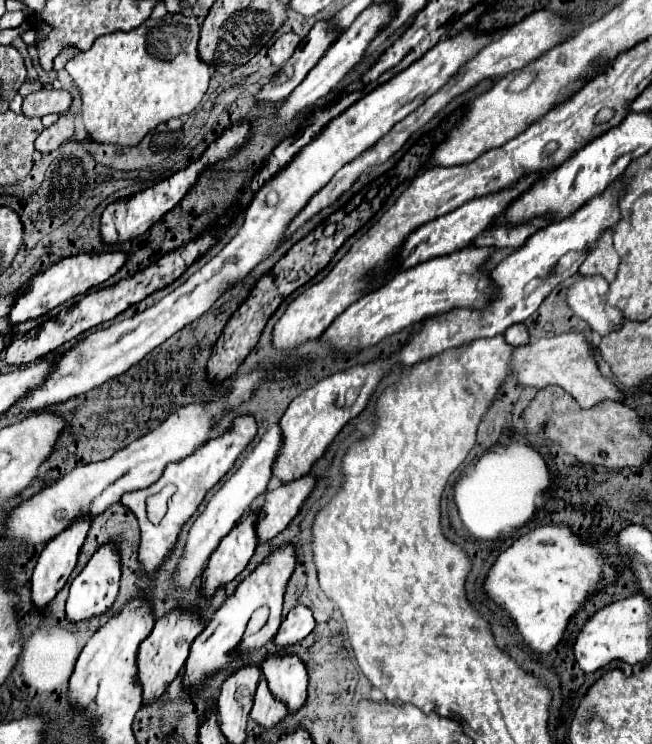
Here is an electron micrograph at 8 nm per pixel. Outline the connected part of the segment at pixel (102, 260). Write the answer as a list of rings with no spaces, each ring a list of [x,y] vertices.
[[[105,252],[105,254],[77,254],[77,256],[69,256],[59,260],[57,264],[53,264],[51,268],[35,274],[27,288],[21,290],[21,294],[15,298],[15,302],[11,304],[11,310],[7,314],[11,324],[19,324],[25,320],[35,320],[45,316],[49,310],[57,308],[59,304],[75,298],[77,294],[87,292],[93,286],[99,286],[101,282],[105,282],[109,276],[113,276],[123,264],[125,264],[127,256],[123,252]]]

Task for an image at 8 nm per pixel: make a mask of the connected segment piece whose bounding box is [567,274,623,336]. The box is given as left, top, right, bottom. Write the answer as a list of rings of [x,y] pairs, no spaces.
[[[599,274],[579,276],[579,280],[575,280],[567,292],[567,304],[575,316],[585,320],[601,336],[609,334],[623,320],[623,314],[605,302],[607,286],[609,284]]]

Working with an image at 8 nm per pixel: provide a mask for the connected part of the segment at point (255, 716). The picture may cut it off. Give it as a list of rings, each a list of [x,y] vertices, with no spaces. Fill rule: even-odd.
[[[261,678],[259,686],[257,686],[257,694],[255,694],[255,704],[251,710],[251,720],[259,722],[259,726],[263,726],[263,728],[273,728],[279,722],[283,722],[287,714],[289,714],[289,710],[285,708],[285,704],[281,704],[279,700],[273,698],[273,694],[267,688],[267,680]]]

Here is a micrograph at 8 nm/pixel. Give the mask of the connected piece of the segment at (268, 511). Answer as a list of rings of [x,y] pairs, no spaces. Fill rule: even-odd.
[[[307,474],[293,484],[285,484],[285,486],[281,484],[263,494],[263,504],[255,512],[257,514],[255,534],[259,542],[267,542],[287,528],[287,524],[299,512],[303,500],[313,490],[313,484],[315,478]]]

